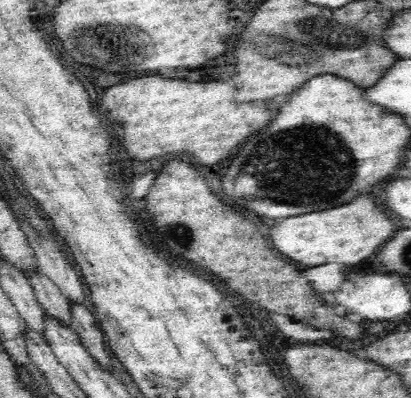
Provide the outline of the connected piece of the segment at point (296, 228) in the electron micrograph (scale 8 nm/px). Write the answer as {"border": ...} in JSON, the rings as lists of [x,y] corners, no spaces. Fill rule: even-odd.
{"border":[[[357,197],[347,205],[339,205],[337,209],[303,213],[295,217],[285,217],[277,225],[273,225],[267,233],[271,247],[283,255],[287,261],[303,267],[319,267],[325,263],[339,265],[357,265],[391,237],[393,221],[381,211],[377,215],[375,201],[371,197]]]}

